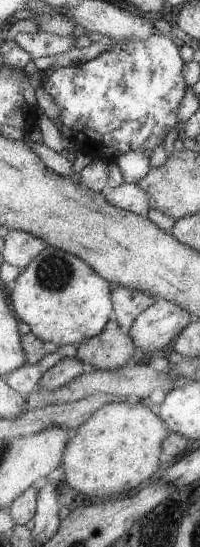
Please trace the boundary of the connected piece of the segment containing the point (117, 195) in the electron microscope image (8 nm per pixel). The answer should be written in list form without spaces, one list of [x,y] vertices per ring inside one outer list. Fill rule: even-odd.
[[[123,182],[104,192],[106,198],[118,208],[147,217],[152,210],[149,194],[137,184]]]

